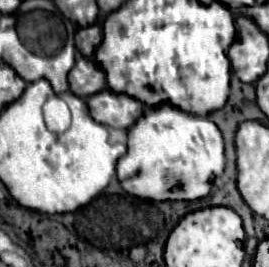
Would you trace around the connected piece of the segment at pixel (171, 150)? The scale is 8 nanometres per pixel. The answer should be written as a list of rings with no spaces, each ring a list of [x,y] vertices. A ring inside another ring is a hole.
[[[163,104],[159,108],[151,108],[149,112],[145,112],[129,130],[127,130],[127,154],[121,156],[121,160],[117,162],[117,178],[119,178],[119,184],[123,186],[123,190],[131,196],[137,196],[137,198],[143,198],[143,200],[155,200],[155,202],[165,202],[165,200],[201,200],[205,198],[207,194],[210,194],[213,182],[217,176],[221,176],[225,172],[226,157],[225,157],[225,140],[230,141],[231,138],[223,138],[221,130],[209,120],[209,114],[207,116],[195,116],[195,114],[187,114],[175,106],[169,106],[169,104]],[[175,172],[183,172],[183,186],[175,188],[173,184],[177,182],[177,174]]]

